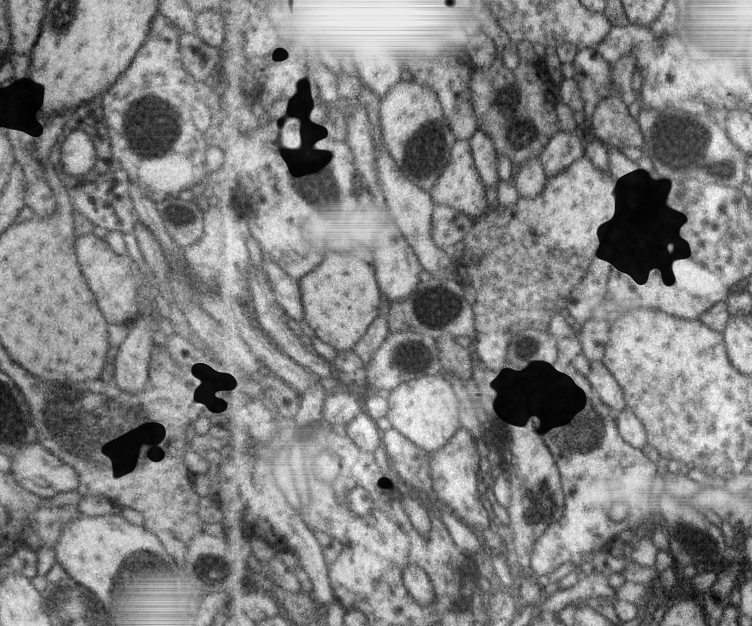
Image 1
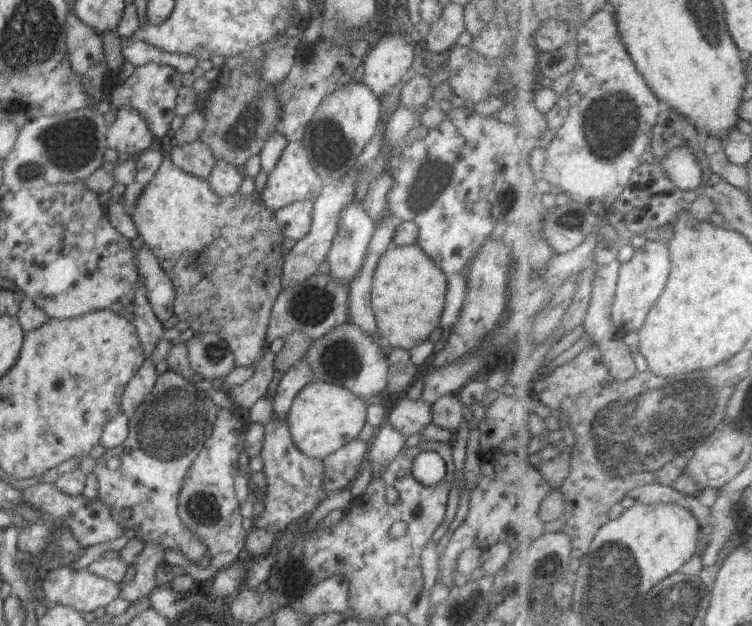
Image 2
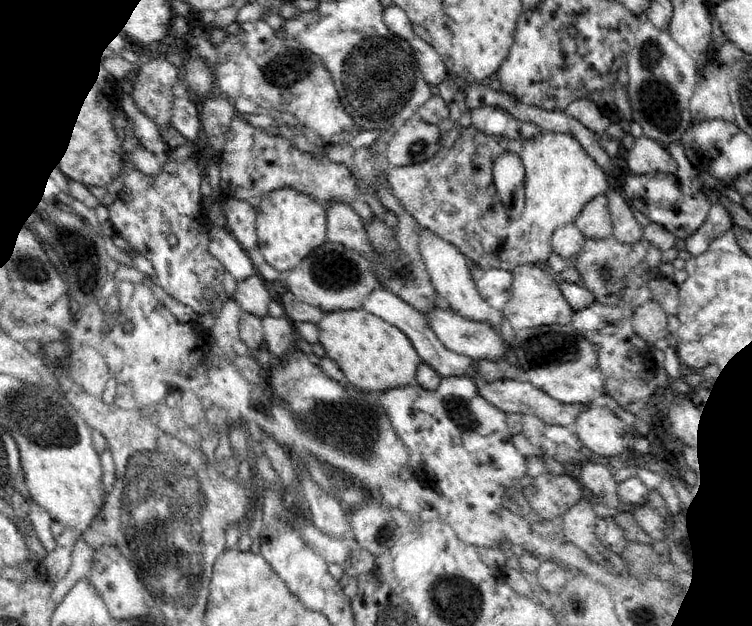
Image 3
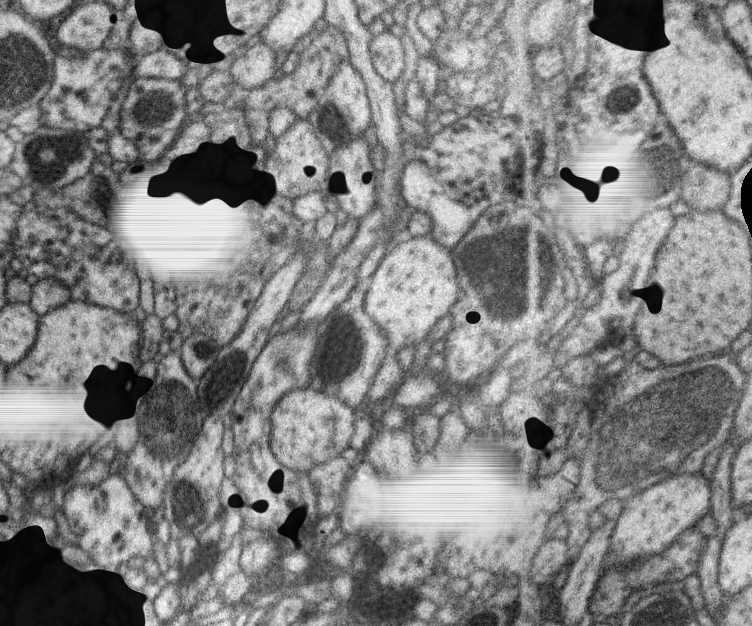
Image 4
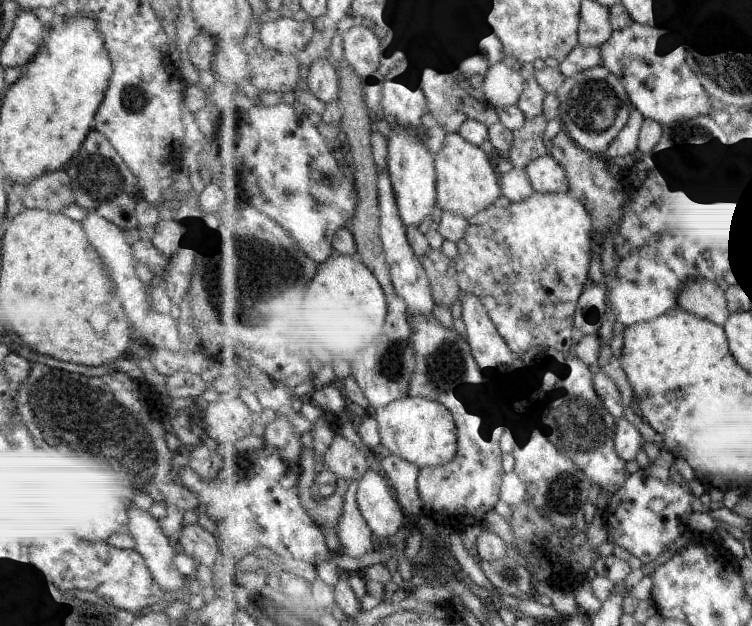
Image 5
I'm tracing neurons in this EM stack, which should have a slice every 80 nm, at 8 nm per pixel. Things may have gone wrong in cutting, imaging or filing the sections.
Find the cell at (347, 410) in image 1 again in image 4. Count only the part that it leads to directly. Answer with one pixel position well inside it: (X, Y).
(392, 455)

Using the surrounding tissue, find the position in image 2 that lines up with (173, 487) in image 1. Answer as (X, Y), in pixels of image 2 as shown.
(582, 483)

